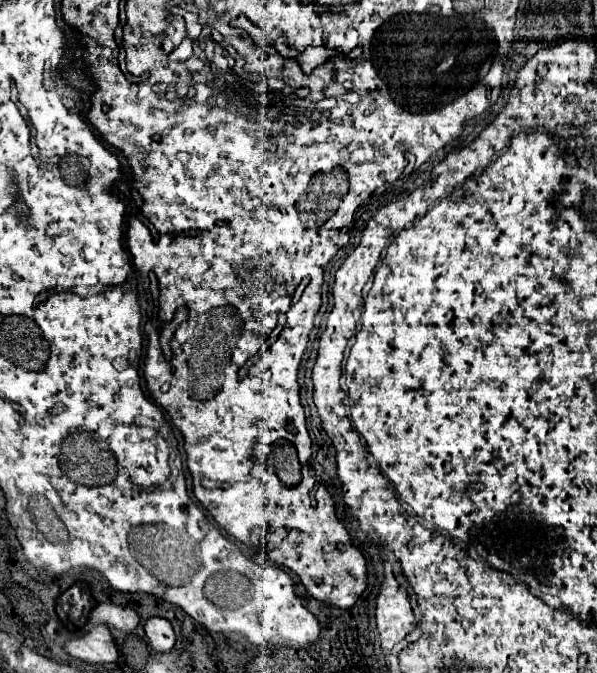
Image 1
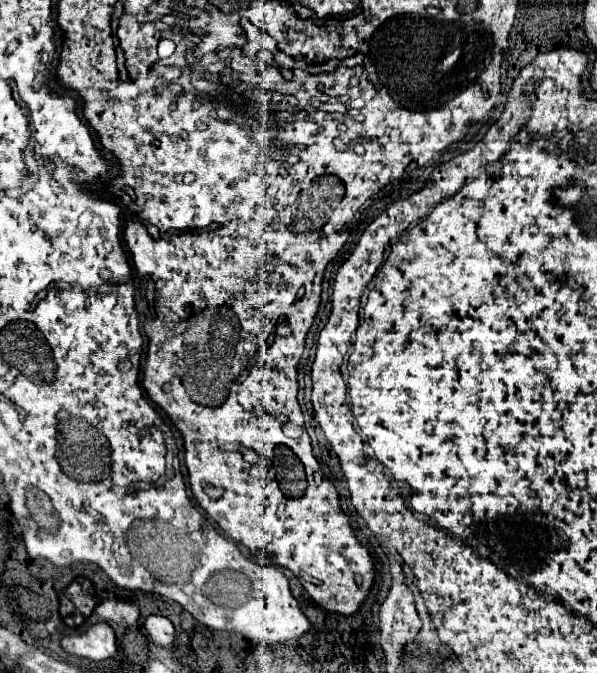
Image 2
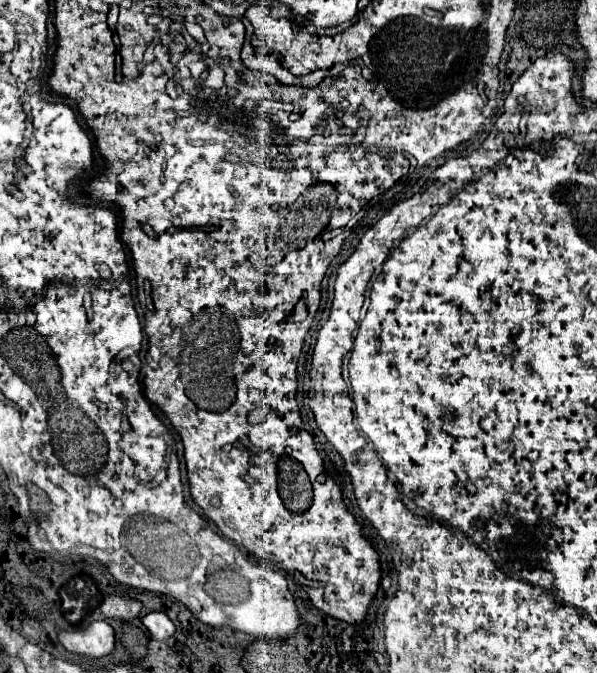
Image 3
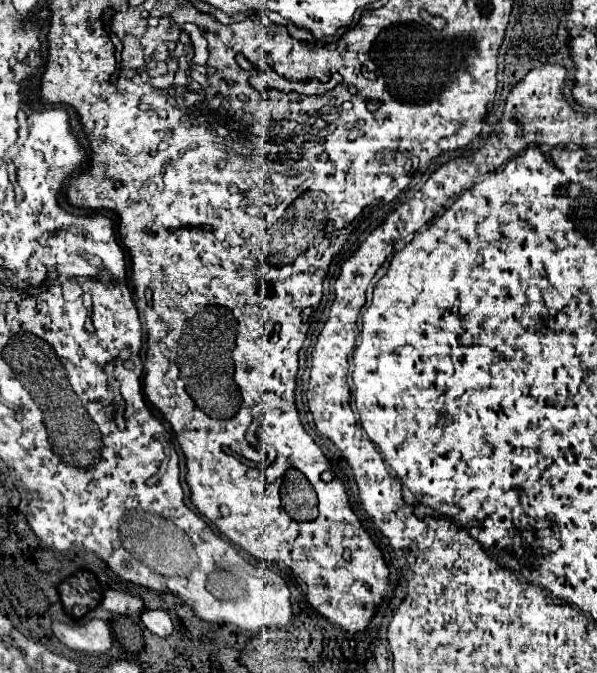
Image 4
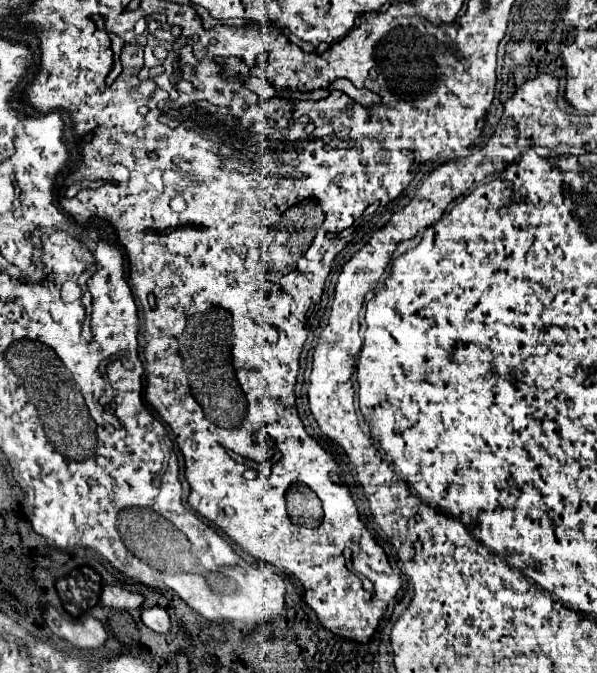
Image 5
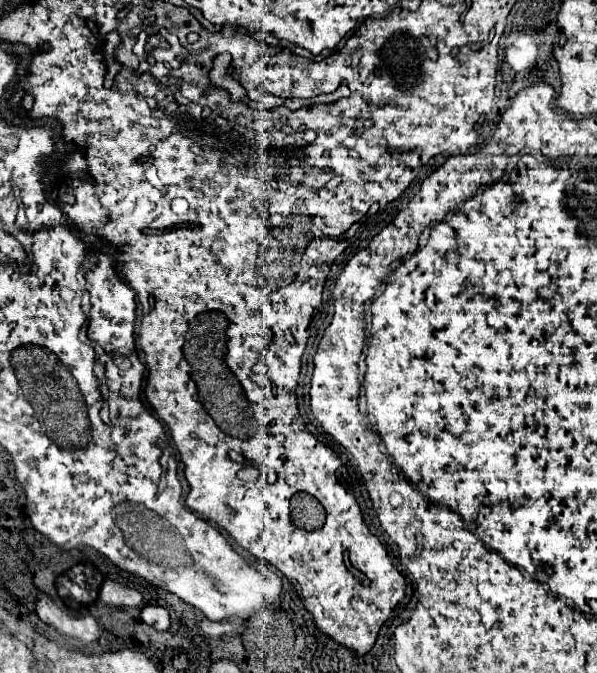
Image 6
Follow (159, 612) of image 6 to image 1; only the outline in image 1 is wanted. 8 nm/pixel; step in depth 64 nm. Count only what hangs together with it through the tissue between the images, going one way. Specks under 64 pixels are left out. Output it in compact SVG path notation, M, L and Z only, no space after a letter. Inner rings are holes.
M150 618L144 624L144 632L156 652L170 652L176 644L176 634L170 622L164 618Z

